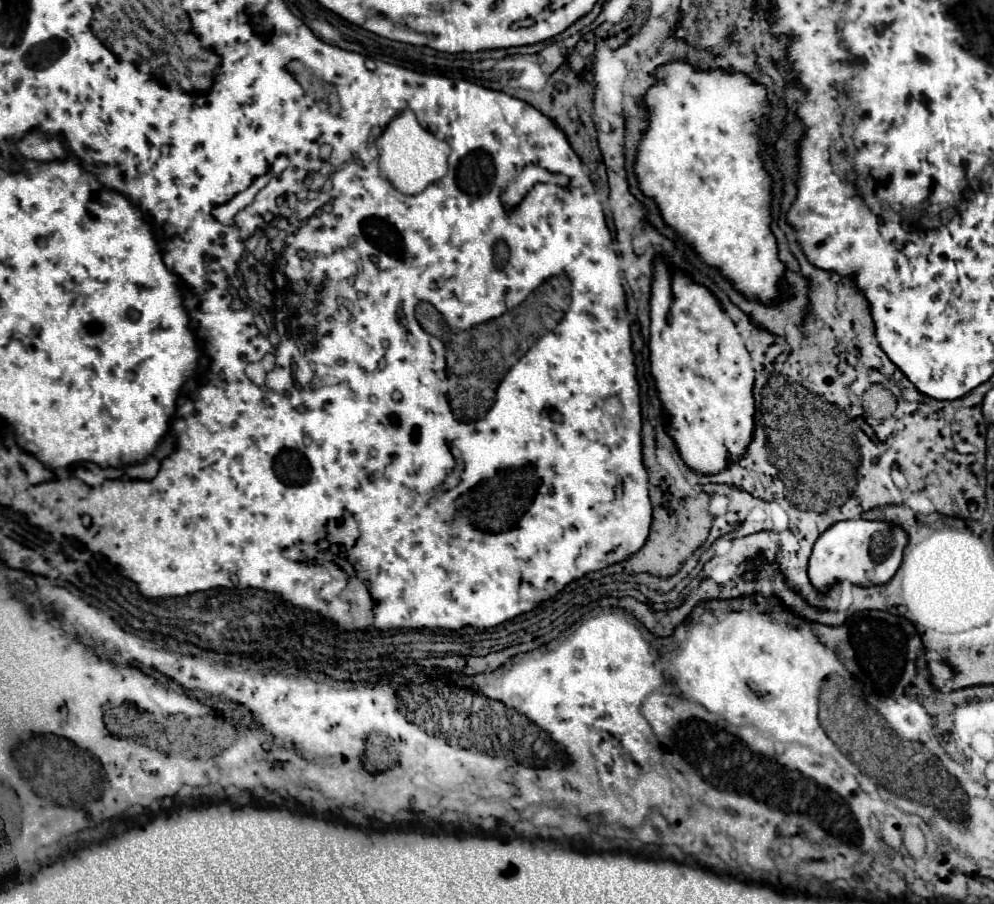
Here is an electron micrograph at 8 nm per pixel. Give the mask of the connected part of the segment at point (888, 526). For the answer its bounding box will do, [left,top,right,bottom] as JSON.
[809,520,907,594]

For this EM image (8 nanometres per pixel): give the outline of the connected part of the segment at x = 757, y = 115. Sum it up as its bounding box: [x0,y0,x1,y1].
[635,60,785,306]

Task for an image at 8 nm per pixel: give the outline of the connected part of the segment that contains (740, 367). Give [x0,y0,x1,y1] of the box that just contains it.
[649,260,755,474]

